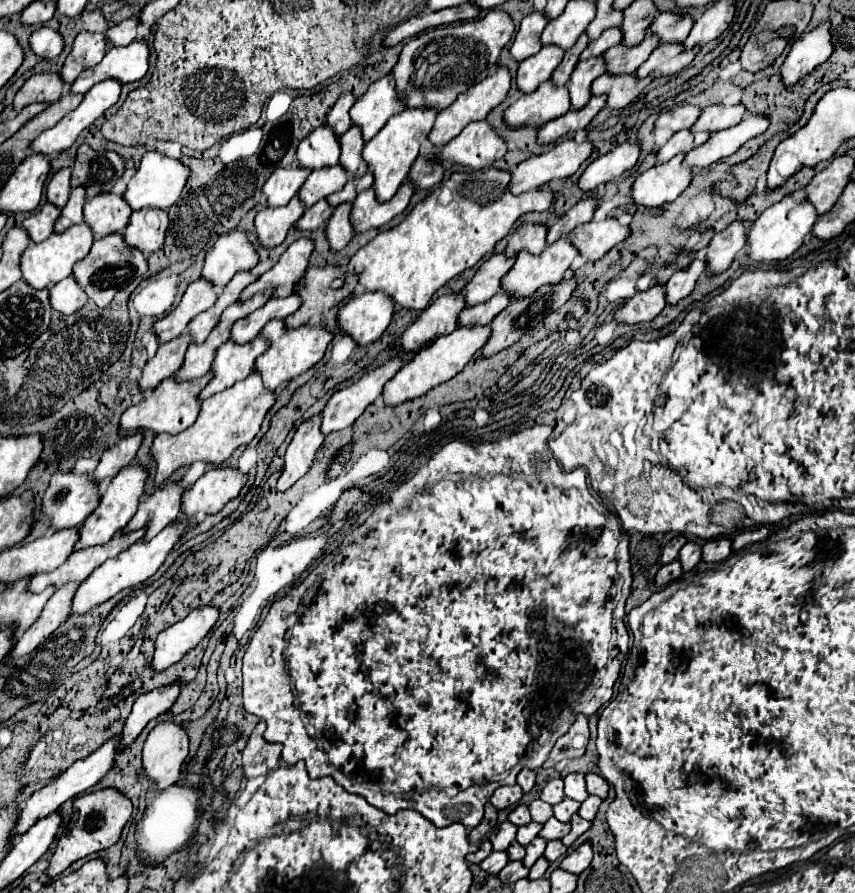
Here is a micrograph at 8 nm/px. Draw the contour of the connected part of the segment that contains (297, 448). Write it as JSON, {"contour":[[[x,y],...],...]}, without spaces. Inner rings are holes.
{"contour":[[[320,415],[304,421],[298,427],[298,431],[294,433],[294,437],[286,449],[282,475],[280,475],[278,485],[276,485],[278,491],[286,491],[302,475],[308,473],[308,469],[314,461],[314,455],[316,455],[318,447],[322,445],[322,441],[324,441],[324,435],[320,433]]]}

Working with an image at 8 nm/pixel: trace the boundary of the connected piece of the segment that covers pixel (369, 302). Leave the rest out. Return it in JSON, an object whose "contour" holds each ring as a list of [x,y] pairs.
{"contour":[[[382,291],[362,293],[362,297],[350,299],[338,313],[338,331],[352,337],[356,345],[374,343],[390,325],[394,303],[382,295]]]}

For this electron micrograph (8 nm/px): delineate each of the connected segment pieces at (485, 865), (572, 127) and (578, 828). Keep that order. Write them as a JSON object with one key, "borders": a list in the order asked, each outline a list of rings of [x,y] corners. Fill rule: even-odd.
{"borders":[[[[492,851],[490,857],[480,863],[480,867],[482,867],[484,871],[488,871],[488,873],[498,875],[500,869],[502,869],[506,863],[508,863],[508,855],[506,855],[504,851]]],[[[606,95],[592,97],[582,109],[568,111],[566,115],[552,119],[546,125],[538,127],[538,135],[536,135],[538,143],[548,145],[548,143],[554,143],[554,141],[578,131],[578,129],[586,129],[588,123],[594,119],[594,115],[604,107],[604,103],[606,103]]],[[[578,813],[570,819],[570,823],[572,823],[572,829],[570,829],[570,833],[562,839],[562,843],[564,843],[564,845],[568,845],[568,847],[570,847],[570,845],[572,845],[572,843],[574,843],[574,841],[584,833],[584,831],[588,831],[588,829],[590,829],[590,825],[592,825],[590,821],[582,819]]]]}

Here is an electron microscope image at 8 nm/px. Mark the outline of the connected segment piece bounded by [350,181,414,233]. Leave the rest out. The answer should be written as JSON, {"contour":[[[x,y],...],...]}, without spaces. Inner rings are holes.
{"contour":[[[404,181],[404,185],[396,191],[396,195],[388,203],[374,203],[374,191],[370,189],[362,191],[352,203],[350,221],[354,231],[362,233],[362,231],[368,231],[374,227],[378,229],[386,225],[408,207],[412,195],[414,195],[414,185],[408,181]]]}

